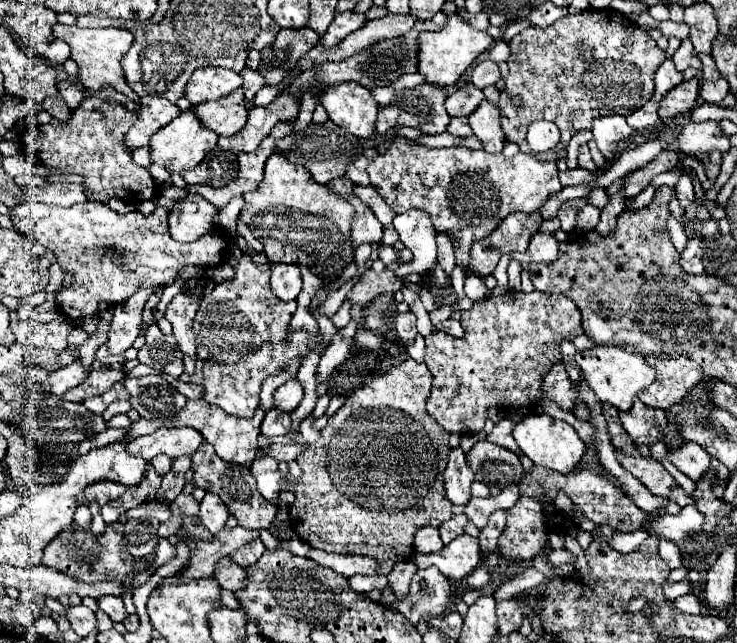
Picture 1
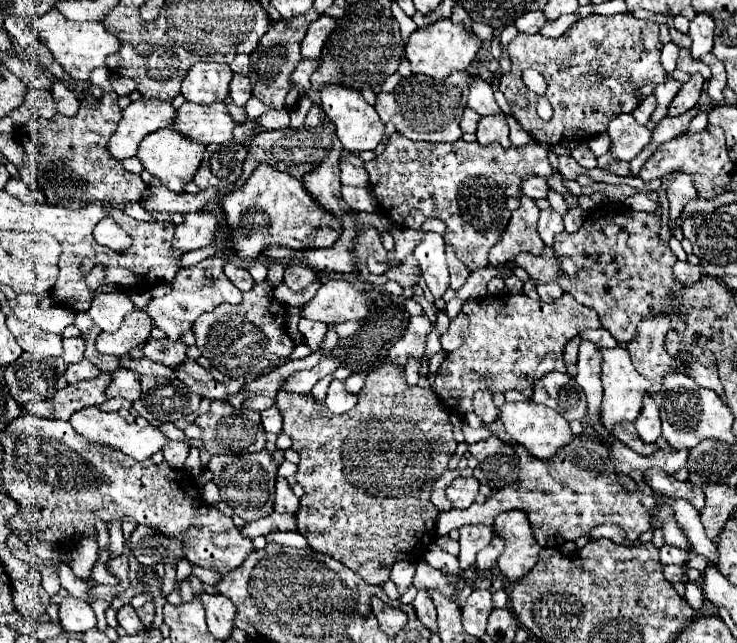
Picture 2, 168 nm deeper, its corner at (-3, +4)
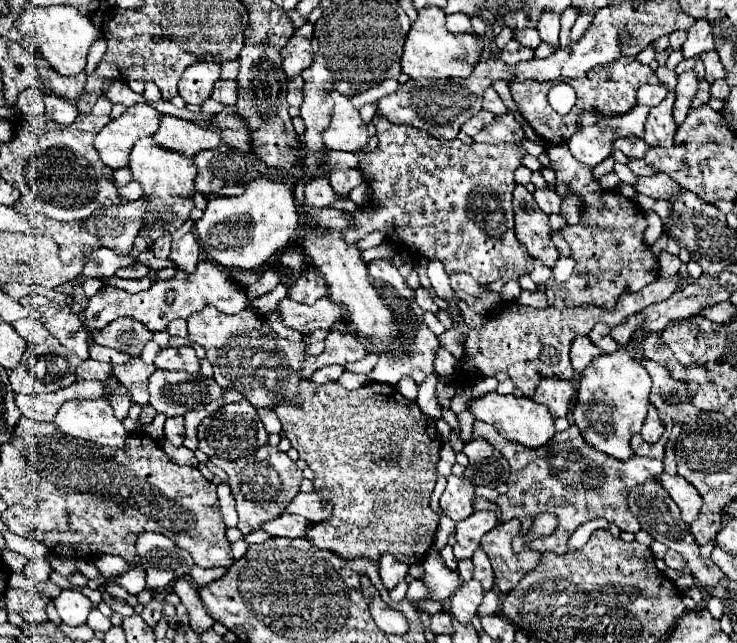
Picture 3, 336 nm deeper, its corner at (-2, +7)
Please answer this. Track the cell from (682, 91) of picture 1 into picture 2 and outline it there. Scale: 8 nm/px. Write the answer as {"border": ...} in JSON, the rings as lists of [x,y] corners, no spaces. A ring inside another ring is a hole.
{"border":[[[701,73],[691,75],[691,79],[681,87],[681,91],[677,93],[677,97],[669,105],[669,117],[679,117],[679,115],[687,113],[689,109],[693,109],[697,105],[701,89],[703,89],[703,81],[705,79],[701,77]]]}

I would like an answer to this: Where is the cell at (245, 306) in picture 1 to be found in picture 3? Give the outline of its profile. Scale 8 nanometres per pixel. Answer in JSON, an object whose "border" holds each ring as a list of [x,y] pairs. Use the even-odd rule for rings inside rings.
{"border":[[[204,308],[204,312],[196,312],[188,318],[188,336],[206,350],[206,358],[214,366],[214,380],[218,386],[242,392],[256,408],[272,408],[278,400],[290,400],[296,396],[300,368],[306,360],[306,344],[294,344],[280,338],[254,310],[224,314],[216,312],[216,308]]]}

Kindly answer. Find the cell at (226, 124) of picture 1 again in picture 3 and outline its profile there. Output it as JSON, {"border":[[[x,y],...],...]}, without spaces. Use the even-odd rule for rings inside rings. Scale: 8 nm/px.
{"border":[[[164,114],[154,140],[162,148],[178,150],[184,152],[188,158],[194,158],[194,154],[200,150],[216,148],[222,142],[222,134],[216,128]]]}

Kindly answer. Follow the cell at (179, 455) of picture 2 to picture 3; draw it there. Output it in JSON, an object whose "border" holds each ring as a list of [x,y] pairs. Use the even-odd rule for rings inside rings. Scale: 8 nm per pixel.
{"border":[[[172,416],[164,424],[164,438],[172,446],[182,446],[184,444],[184,418],[182,416]]]}

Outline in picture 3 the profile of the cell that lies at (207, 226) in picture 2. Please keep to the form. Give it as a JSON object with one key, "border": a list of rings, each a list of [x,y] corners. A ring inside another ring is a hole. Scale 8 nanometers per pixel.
{"border":[[[192,232],[184,234],[178,242],[172,242],[172,252],[170,252],[170,260],[182,268],[182,270],[192,270],[198,264],[198,254],[200,254],[200,246],[196,242],[196,236]]]}

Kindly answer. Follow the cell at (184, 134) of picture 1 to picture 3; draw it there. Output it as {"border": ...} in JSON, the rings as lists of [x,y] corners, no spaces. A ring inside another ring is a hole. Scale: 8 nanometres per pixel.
{"border":[[[152,136],[140,138],[132,152],[130,152],[130,162],[128,162],[134,180],[138,180],[144,186],[144,194],[148,198],[148,220],[144,220],[144,226],[150,232],[152,242],[162,236],[162,232],[174,232],[176,228],[182,226],[184,220],[190,218],[190,210],[194,208],[192,204],[192,194],[194,194],[194,178],[196,178],[196,164],[192,158],[184,156],[182,152],[174,152],[168,148],[162,148],[154,142]]]}

